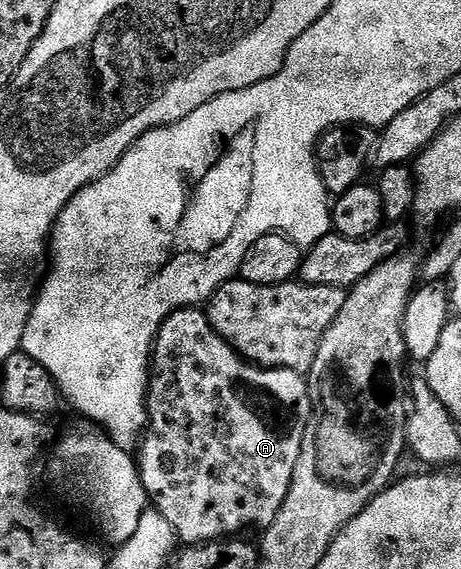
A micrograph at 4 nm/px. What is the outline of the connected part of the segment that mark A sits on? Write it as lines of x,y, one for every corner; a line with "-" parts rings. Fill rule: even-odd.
192,307
173,311
165,319
163,326
155,337
151,350
151,367
147,382
147,428
137,449
139,478
145,487
150,504
169,519
169,527
173,527
176,538
188,546
205,545
209,541
221,541
232,535
239,535
242,529
255,528
262,531
269,528
273,519
277,519
277,511
281,511
281,503
285,503
285,495
289,495
289,487
293,483
293,471
297,467
297,459
301,455
301,443
305,439
305,431
311,423
313,410
311,396
307,386
307,378
292,369
265,369
261,365
253,365
246,361
238,351
230,345
209,323
206,312
202,308

